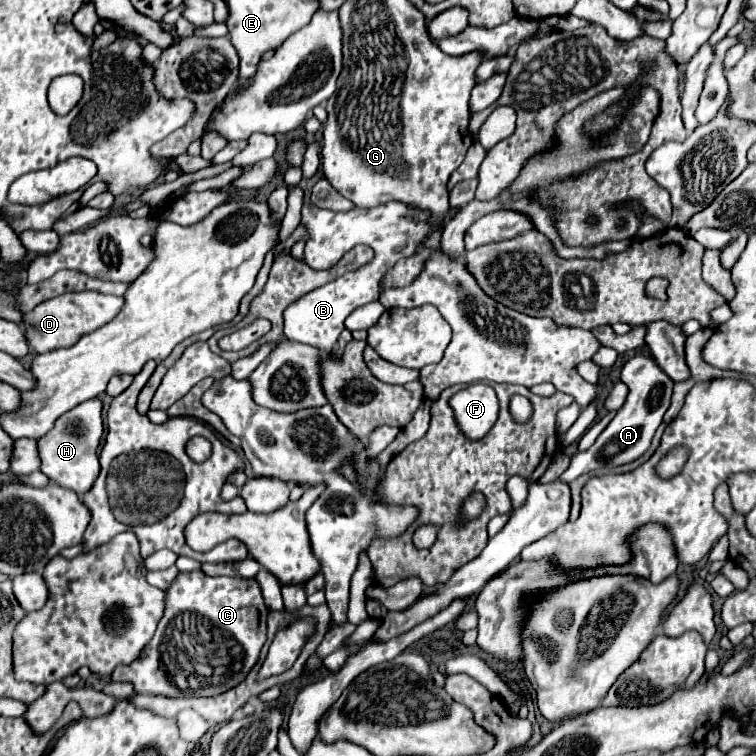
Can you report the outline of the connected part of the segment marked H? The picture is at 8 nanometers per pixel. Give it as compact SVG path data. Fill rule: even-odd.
M98 398L86 400L76 408L68 410L54 422L50 434L38 438L38 456L40 456L40 472L44 472L52 482L62 488L70 488L76 494L84 494L92 488L94 480L98 478L100 464L98 464L98 446L104 436L102 426L102 402Z

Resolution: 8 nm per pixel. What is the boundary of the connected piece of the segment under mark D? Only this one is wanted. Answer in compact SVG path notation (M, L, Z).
M70 292L62 294L56 298L50 298L42 304L38 304L32 312L28 312L22 322L24 322L24 334L30 346L32 354L42 354L50 352L54 348L66 348L78 342L82 334L88 334L106 322L110 322L118 310L122 308L122 298L120 296L106 296L98 292Z

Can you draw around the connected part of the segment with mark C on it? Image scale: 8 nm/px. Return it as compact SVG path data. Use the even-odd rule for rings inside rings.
M202 570L180 572L178 578L172 582L172 586L166 590L166 610L162 620L158 622L158 630L154 638L142 650L136 662L126 666L116 666L112 672L112 680L132 682L134 690L140 694L162 694L170 698L218 696L238 686L258 662L260 648L266 640L266 616L268 616L268 608L264 604L264 598L256 580L212 578L212 576L206 576Z

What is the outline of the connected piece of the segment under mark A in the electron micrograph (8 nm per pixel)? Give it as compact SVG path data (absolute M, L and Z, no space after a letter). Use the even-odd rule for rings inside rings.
M648 356L630 358L622 368L620 380L630 388L624 406L616 412L616 416L606 426L606 430L596 438L596 442L586 452L578 452L572 458L570 468L560 476L560 480L572 482L582 474L630 464L650 448L652 436L654 436L656 428L660 426L664 412L670 406L670 396L672 396L672 384L674 382L658 368L656 360L648 358Z

